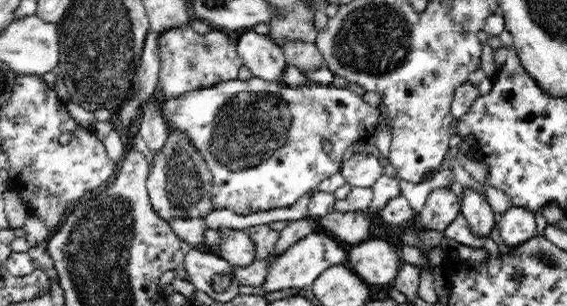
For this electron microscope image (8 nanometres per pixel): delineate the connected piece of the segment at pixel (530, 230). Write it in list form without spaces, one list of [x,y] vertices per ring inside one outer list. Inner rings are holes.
[[[511,207],[501,215],[498,229],[504,250],[517,249],[538,236],[534,213],[523,207]]]

